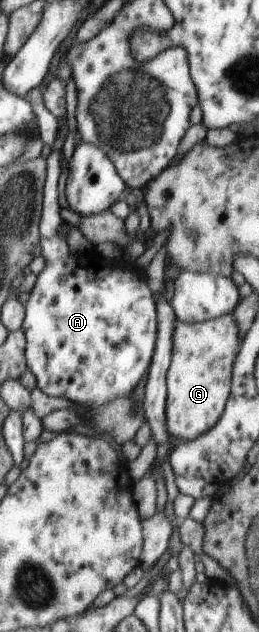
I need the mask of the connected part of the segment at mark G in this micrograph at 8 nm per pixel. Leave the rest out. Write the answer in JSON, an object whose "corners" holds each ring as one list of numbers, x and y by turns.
{"corners":[[233,313,197,323,175,319,173,353,165,377,165,419,167,431,175,442,193,441,209,432,219,421,229,399,233,366,241,342]]}

